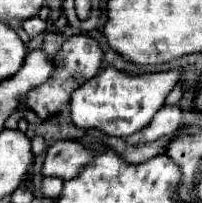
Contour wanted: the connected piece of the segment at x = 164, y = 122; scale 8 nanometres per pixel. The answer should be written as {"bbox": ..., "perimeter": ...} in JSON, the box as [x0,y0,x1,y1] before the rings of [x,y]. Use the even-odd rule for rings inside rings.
{"bbox":[126,106,180,146],"perimeter":[[[164,106],[158,110],[158,114],[152,118],[152,122],[142,128],[140,132],[132,134],[126,142],[132,144],[132,146],[140,146],[140,144],[148,144],[148,142],[154,142],[162,136],[168,136],[172,132],[178,130],[180,126],[180,108],[178,106]]]}

